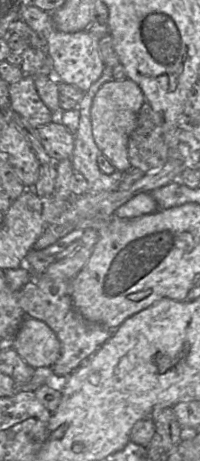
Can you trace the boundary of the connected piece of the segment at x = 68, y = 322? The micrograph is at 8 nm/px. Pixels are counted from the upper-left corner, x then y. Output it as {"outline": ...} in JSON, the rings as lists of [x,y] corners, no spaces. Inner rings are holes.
{"outline":[[[40,274],[31,275],[31,280],[19,291],[19,303],[25,315],[43,321],[56,334],[60,345],[60,357],[50,368],[54,375],[58,377],[69,376],[73,373],[89,356],[95,353],[112,335],[114,329],[109,329],[102,324],[86,320],[74,307],[70,295],[70,280],[51,279],[40,277]]]}

